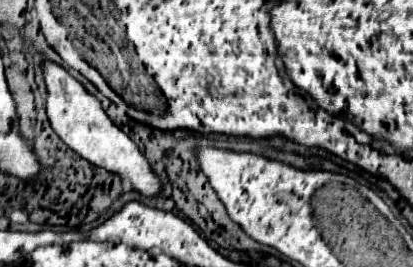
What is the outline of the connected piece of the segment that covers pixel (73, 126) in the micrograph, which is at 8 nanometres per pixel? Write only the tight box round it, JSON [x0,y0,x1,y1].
[45,63,163,197]

